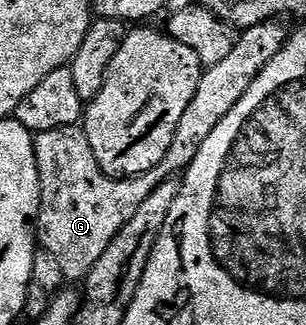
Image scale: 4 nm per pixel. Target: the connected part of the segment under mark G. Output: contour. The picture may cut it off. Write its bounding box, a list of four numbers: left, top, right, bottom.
[35,20,289,281]

